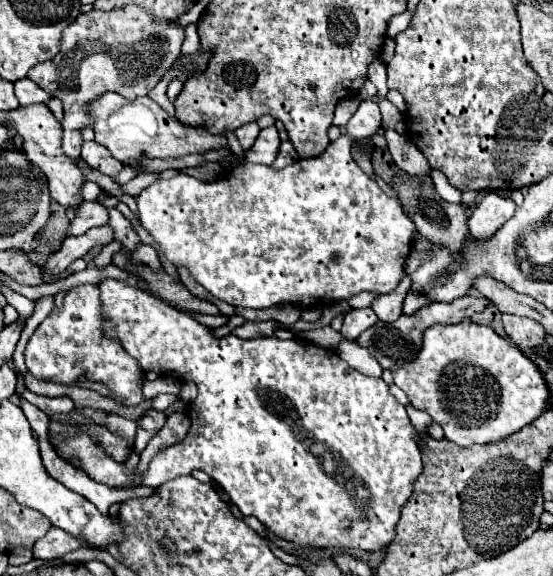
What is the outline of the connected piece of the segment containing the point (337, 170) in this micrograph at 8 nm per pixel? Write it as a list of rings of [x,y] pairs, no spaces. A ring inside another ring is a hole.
[[[362,100],[346,124],[346,132],[316,158],[300,158],[280,170],[242,160],[214,182],[202,182],[188,174],[154,182],[136,198],[140,222],[170,264],[184,266],[212,296],[232,306],[270,308],[288,302],[312,308],[348,300],[360,292],[390,294],[402,280],[416,228],[400,202],[366,176],[350,154],[352,140],[376,134],[380,124],[378,104]]]

